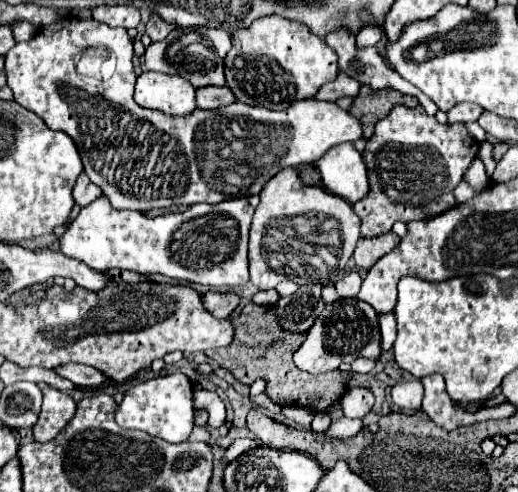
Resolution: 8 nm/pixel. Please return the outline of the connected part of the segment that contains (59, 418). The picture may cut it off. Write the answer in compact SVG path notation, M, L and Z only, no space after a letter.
M46 387L42 395L42 411L38 415L38 423L34 425L34 439L40 443L54 439L68 425L76 411L76 401L64 391Z

